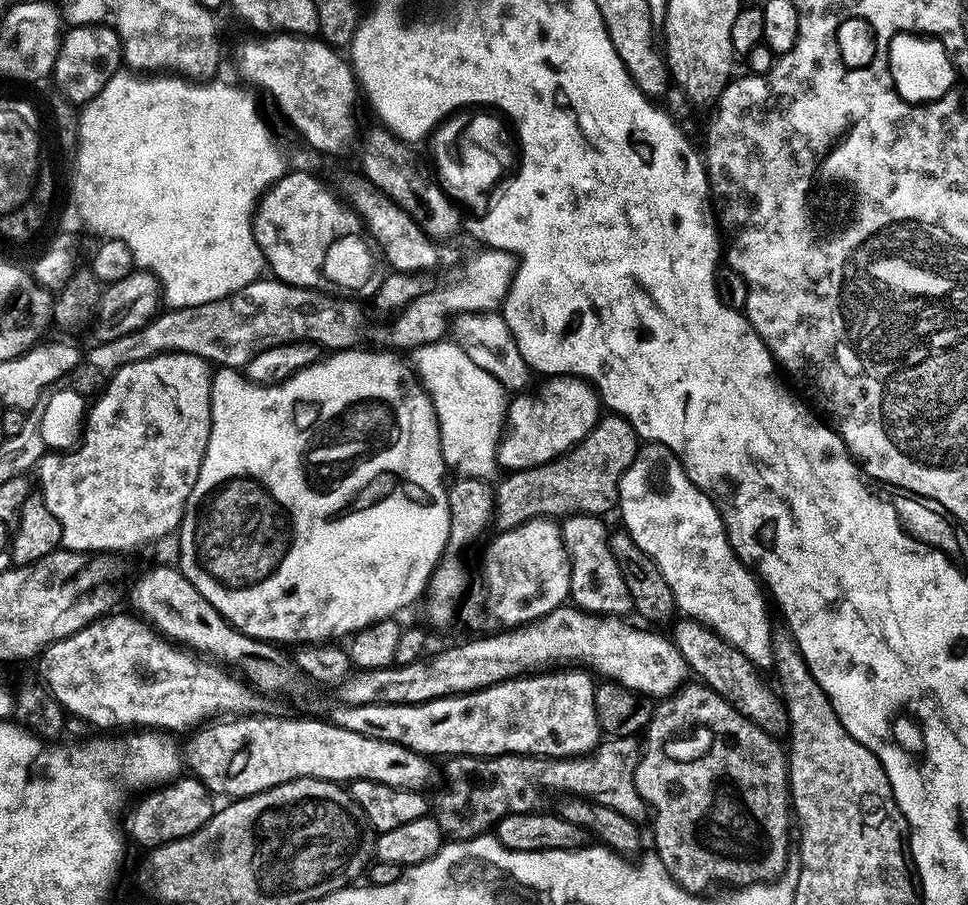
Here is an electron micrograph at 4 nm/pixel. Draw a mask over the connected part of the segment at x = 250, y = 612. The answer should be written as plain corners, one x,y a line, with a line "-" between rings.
364,346
336,350
331,354
325,355
317,364
311,364
302,370
298,370
289,380
283,380
281,384
255,384
253,380
248,379
244,375
243,371
223,366
215,369
212,378
212,425
210,426
210,438
206,446
206,454
202,458
202,470
198,470
198,478
190,490
190,498
186,502
184,516
180,519
180,527
178,529
178,537
180,536
180,561
178,561
178,567
181,574
192,583
194,590
198,590
198,594
202,594
202,598
206,598
206,602
210,602
210,606
214,606
214,610
218,610
218,614
222,614
225,620
233,628
237,628
244,636
249,636
255,640
275,642
280,646
288,646
284,644
298,646
305,643
332,642
340,638
336,636
351,637
353,634
362,631
366,627
370,627
374,623
378,623
380,620
395,617
398,614
395,612
400,612
403,608
410,607
419,596
421,599
425,595
431,581
432,573
436,571
440,563
440,557
444,555
448,547
448,535
450,534
449,485
447,483
444,484
446,469
444,467
444,459
442,458
440,427
438,426
436,410
432,405
432,398
418,379
413,365
407,359
404,359
405,361
399,360
396,357
399,355
392,350
380,351
384,352
367,352

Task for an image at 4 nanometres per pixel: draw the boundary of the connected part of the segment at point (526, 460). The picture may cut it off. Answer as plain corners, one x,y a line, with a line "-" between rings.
553,376
543,383
537,392
524,390
509,399
504,435
496,455
497,465
509,473
558,459
584,440
601,420
600,398
587,380
578,376

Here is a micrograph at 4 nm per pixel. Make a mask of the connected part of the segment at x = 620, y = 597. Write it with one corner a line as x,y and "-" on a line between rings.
571,514
563,517
560,533
570,562
570,600
575,607
595,616
627,617
633,611
630,590
622,578
622,570
608,545
610,528
599,515

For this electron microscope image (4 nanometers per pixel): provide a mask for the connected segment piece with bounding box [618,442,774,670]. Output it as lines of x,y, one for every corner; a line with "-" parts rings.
655,442
641,443
636,452
636,456
633,461
630,462
628,469
621,474
618,513
620,512
621,518
624,519
624,524
622,524
623,531
627,532
630,538
634,538
636,545
655,562
658,566
658,570
662,570
662,578
666,578
666,586
670,586
670,590
674,594
674,602
676,603
677,609
679,609
685,617
696,620
700,624
706,625
707,628
712,629
713,632
717,632
718,635
724,639
726,644
734,646
742,654
746,654
746,658
750,658
752,663
759,666
761,669
771,669
772,633
774,631
774,623
772,624
771,618
768,617
769,601
762,591
761,581
753,575
747,564
743,564
743,562
737,558
736,551
730,546
728,535
724,529
723,515
716,509
714,501
712,501
712,499
710,499
698,486
694,486
694,482
690,482
687,479
688,475
682,466
682,462
669,450
669,448

